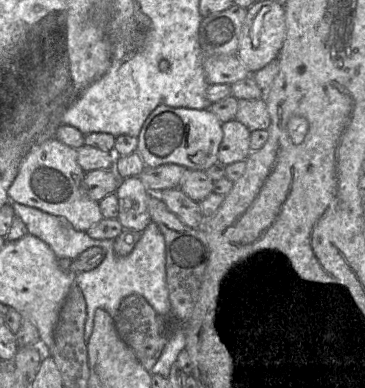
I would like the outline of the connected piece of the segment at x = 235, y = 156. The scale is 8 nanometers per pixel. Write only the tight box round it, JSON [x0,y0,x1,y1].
[218,120,251,165]

